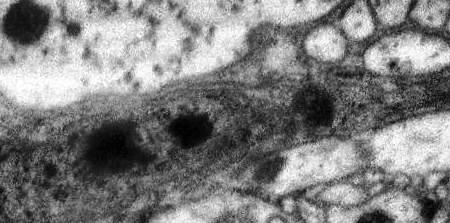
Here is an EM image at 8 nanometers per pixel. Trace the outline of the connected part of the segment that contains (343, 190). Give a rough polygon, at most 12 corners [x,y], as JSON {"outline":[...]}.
{"outline":[[349,181],[327,185],[317,196],[322,205],[351,207],[370,200],[368,186]]}

